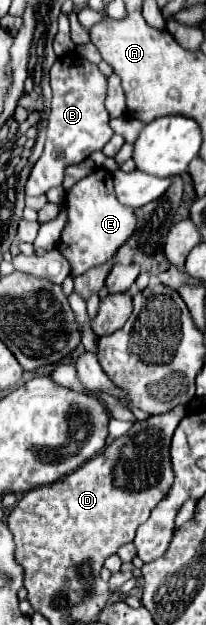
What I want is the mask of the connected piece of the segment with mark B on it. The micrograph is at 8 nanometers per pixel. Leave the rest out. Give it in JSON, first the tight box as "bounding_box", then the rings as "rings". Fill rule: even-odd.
{"bounding_box":[27,52,113,196],"rings":[[[75,52],[57,58],[57,62],[51,68],[51,90],[53,102],[47,126],[47,144],[27,180],[27,196],[41,196],[49,188],[61,186],[63,170],[69,164],[79,164],[91,152],[103,150],[103,146],[113,136],[113,130],[109,126],[109,114],[103,104],[107,96],[107,78],[99,72],[95,64],[89,64]]]}

